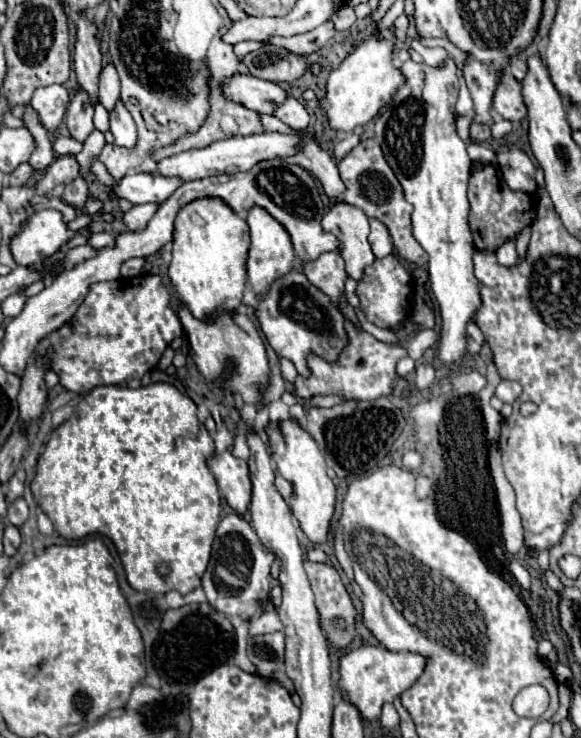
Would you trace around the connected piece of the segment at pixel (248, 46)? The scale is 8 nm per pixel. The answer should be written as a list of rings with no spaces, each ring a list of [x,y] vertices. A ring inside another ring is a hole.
[[[240,41],[234,45],[234,53],[242,59],[244,55],[248,55],[250,51],[258,50],[258,47],[263,47],[264,43],[254,43],[254,41]]]

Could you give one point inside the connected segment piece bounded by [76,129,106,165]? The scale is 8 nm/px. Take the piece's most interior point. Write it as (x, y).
(94, 144)

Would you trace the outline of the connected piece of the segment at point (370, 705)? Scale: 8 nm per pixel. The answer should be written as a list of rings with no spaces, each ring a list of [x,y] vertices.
[[[358,647],[340,659],[340,681],[338,687],[348,695],[348,699],[358,707],[364,719],[378,719],[382,705],[392,703],[408,687],[412,687],[422,675],[428,659],[420,653],[410,651],[390,651],[386,647]]]

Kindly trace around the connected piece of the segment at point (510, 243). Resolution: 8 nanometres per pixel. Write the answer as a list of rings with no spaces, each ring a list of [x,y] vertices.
[[[508,239],[504,245],[500,245],[496,249],[496,257],[500,261],[500,265],[516,265],[518,261],[518,253],[516,253],[516,241]]]

